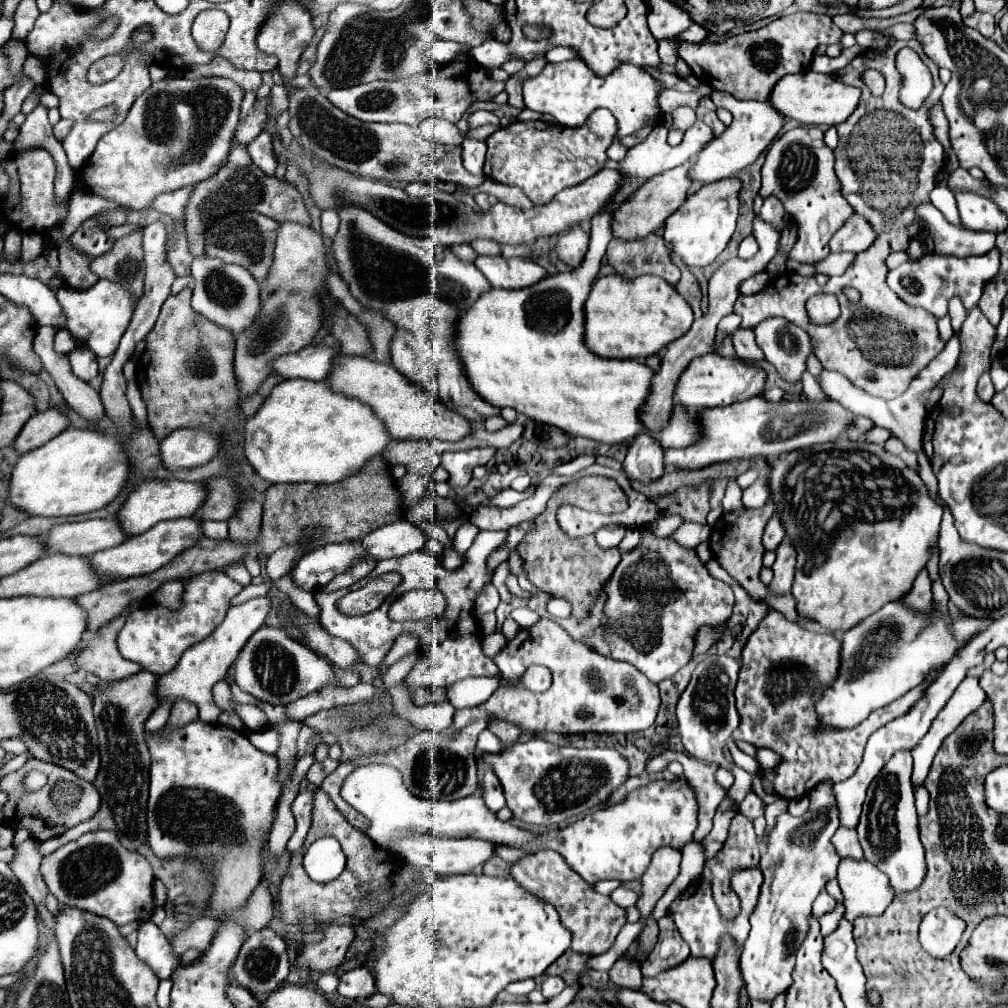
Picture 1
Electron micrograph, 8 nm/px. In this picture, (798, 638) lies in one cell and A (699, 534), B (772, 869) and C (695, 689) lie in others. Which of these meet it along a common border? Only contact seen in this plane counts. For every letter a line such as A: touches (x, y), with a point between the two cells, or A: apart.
A: apart
B: touches (813, 788)
C: touches (735, 698)

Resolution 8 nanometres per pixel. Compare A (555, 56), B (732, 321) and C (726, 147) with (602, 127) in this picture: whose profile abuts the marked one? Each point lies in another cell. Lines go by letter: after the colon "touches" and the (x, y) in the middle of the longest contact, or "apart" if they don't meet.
A: apart
B: apart
C: apart

